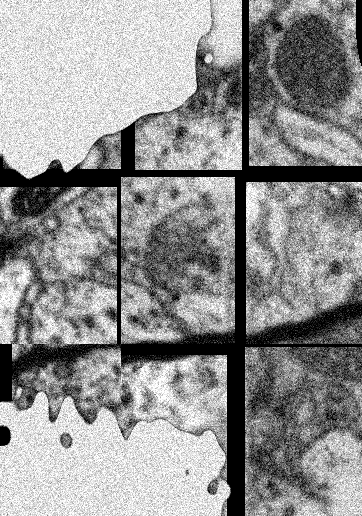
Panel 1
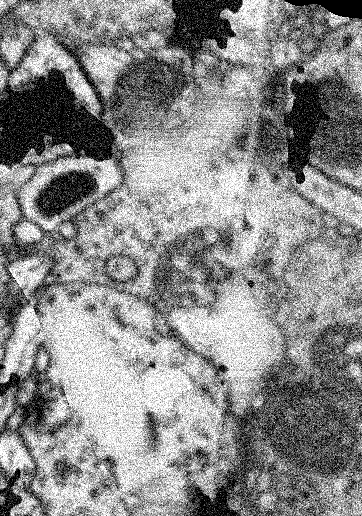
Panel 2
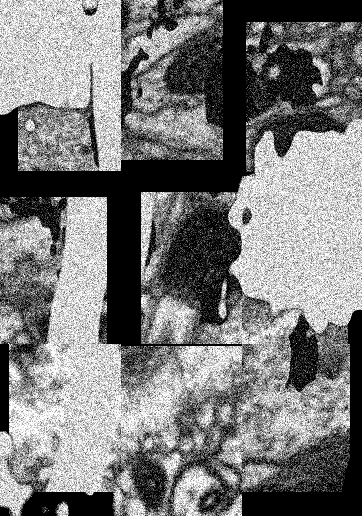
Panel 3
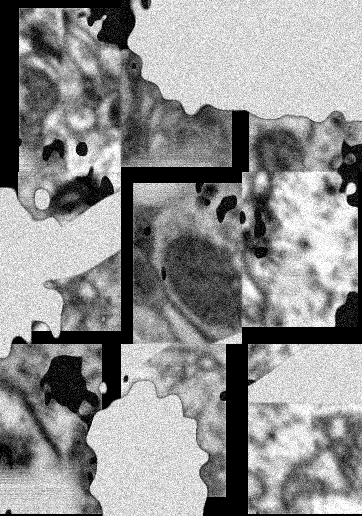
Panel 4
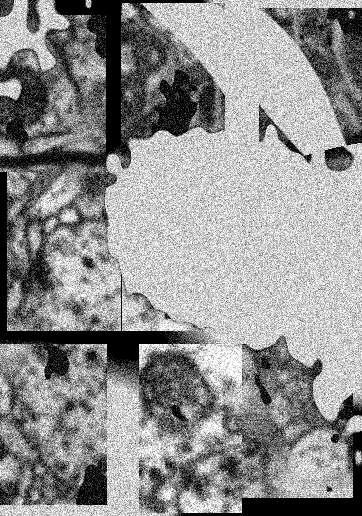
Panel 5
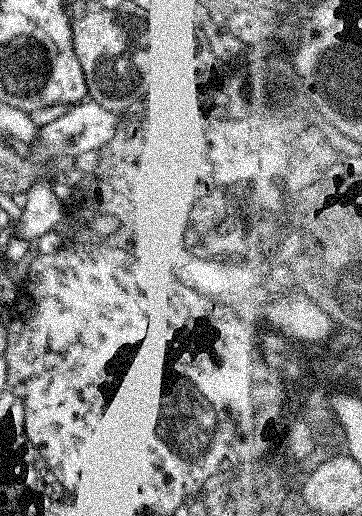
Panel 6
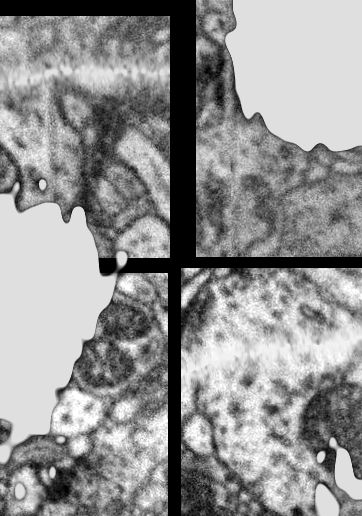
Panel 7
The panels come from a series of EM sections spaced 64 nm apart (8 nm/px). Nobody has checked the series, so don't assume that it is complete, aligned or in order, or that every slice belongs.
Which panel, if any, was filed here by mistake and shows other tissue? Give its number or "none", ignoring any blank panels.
3

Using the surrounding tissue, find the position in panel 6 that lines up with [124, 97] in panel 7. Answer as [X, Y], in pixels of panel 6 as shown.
[338, 344]

